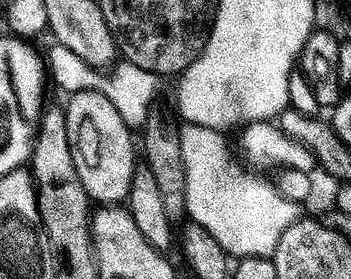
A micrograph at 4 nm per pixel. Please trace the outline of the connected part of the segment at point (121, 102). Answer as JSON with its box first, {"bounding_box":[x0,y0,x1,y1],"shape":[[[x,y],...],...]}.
{"bounding_box":[47,45,163,130],"shape":[[[52,45],[52,50],[47,54],[47,70],[54,82],[67,94],[75,95],[81,91],[98,91],[111,100],[117,111],[123,116],[123,120],[128,124],[131,130],[142,129],[151,117],[151,106],[163,85],[162,79],[153,73],[144,72],[141,68],[127,61],[120,61],[114,69],[115,76],[113,81],[107,78],[106,73],[100,72],[80,56],[75,55],[70,49],[63,48],[59,45]]]}

